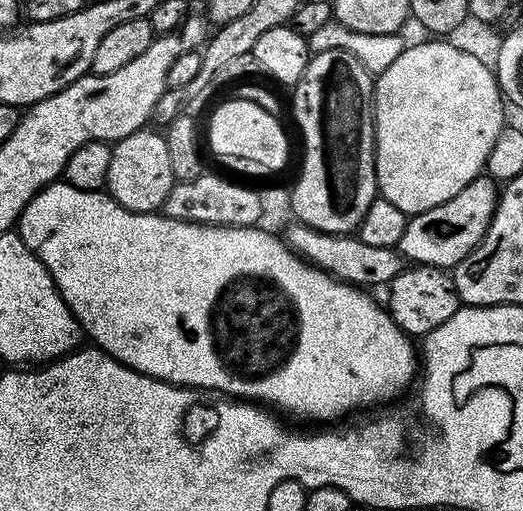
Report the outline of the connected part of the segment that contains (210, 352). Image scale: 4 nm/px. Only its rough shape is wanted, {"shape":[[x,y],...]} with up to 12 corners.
{"shape":[[47,184],[18,235],[100,351],[308,420],[418,372],[263,227]]}

